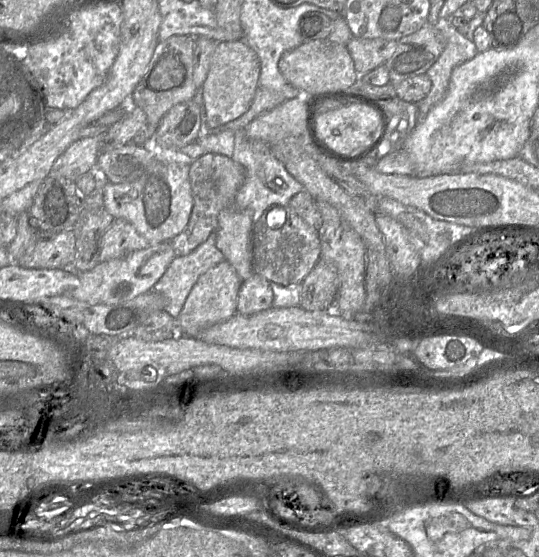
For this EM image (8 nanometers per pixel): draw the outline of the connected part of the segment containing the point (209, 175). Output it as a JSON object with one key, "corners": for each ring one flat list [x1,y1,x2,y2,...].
{"corners":[[206,154,190,165,189,178,194,200,189,222,183,232,170,240,177,257,190,254,216,231,219,213,235,205,235,198,245,181,246,172,233,158,221,154]]}

